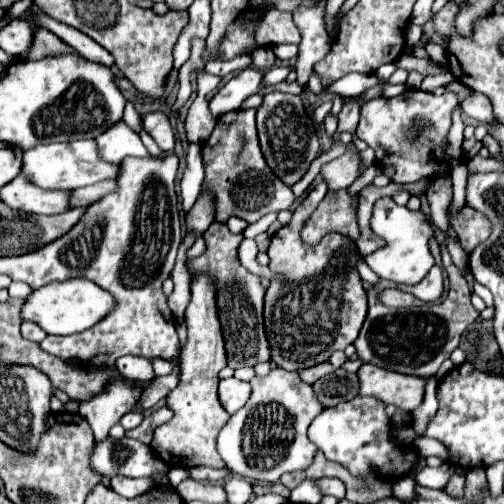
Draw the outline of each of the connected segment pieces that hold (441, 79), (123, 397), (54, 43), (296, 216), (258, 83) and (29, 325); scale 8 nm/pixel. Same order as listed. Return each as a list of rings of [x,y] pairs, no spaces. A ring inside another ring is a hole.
[[[446,73],[446,75],[438,75],[438,77],[426,77],[424,81],[422,81],[422,91],[434,91],[434,89],[438,89],[438,87],[442,87],[444,83],[448,83],[448,81],[454,81],[454,77],[452,77],[452,73]]]
[[[114,381],[106,387],[104,393],[96,395],[88,403],[80,403],[78,413],[90,421],[90,427],[94,431],[94,441],[104,441],[108,437],[110,427],[120,423],[120,417],[128,413],[139,401],[141,396],[138,389],[126,387],[120,381]]]
[[[38,29],[36,31],[36,37],[34,37],[34,43],[32,43],[32,49],[28,51],[26,59],[30,61],[38,61],[38,59],[44,59],[44,57],[56,57],[56,55],[70,55],[70,53],[76,53],[72,51],[72,47],[68,47],[64,41],[60,41],[54,33],[50,33],[48,29]]]
[[[326,181],[314,185],[306,199],[302,199],[292,213],[290,223],[276,233],[276,239],[272,239],[268,247],[270,269],[274,273],[282,273],[288,283],[270,283],[264,303],[264,325],[272,349],[272,361],[288,371],[300,371],[318,365],[334,351],[346,349],[346,345],[356,341],[368,313],[366,291],[356,269],[358,253],[350,245],[350,237],[342,233],[330,233],[324,235],[316,247],[304,245],[298,237],[302,223],[316,209],[326,191]],[[316,189],[320,189],[320,193],[316,193]]]
[[[248,67],[240,73],[236,73],[224,87],[218,89],[218,93],[210,99],[210,111],[214,117],[222,117],[230,111],[238,111],[242,101],[250,95],[266,95],[270,87],[264,83],[264,73],[260,69]]]
[[[24,321],[24,323],[22,323],[22,335],[24,335],[26,339],[34,341],[34,343],[40,343],[40,341],[46,337],[44,329],[40,329],[40,325],[36,325],[34,321]]]

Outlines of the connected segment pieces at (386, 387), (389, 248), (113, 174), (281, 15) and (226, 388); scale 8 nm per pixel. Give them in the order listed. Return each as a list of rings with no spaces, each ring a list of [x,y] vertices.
[[[368,363],[360,367],[358,377],[360,377],[360,395],[378,397],[380,401],[394,403],[404,411],[414,411],[422,405],[424,389],[428,383],[426,377],[402,375]]]
[[[388,197],[378,199],[372,213],[372,229],[386,241],[386,247],[374,251],[364,261],[380,279],[404,285],[418,285],[435,265],[428,245],[433,236],[433,226],[422,210],[411,211],[406,206],[396,205]]]
[[[94,139],[38,145],[34,149],[24,151],[22,161],[22,173],[44,189],[78,189],[104,179],[116,179],[120,173],[120,165],[112,165],[100,157]]]
[[[271,10],[260,19],[256,31],[258,47],[278,45],[278,43],[300,43],[298,27],[292,21],[292,13]]]
[[[236,377],[222,379],[218,385],[218,399],[228,413],[236,413],[250,397],[250,383]]]

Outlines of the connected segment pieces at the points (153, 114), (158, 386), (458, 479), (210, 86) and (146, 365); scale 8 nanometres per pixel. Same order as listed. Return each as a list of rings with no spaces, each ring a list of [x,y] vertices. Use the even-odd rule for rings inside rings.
[[[150,111],[144,115],[144,129],[152,135],[160,149],[174,149],[176,137],[170,127],[168,115],[162,111]]]
[[[180,355],[170,359],[172,363],[172,373],[166,377],[156,377],[156,381],[150,385],[150,389],[146,391],[146,395],[142,395],[140,399],[140,407],[142,409],[150,409],[152,405],[156,405],[162,397],[166,397],[178,383],[180,383]]]
[[[454,473],[446,485],[446,491],[454,497],[462,497],[464,495],[464,487],[466,487],[466,477],[462,473]]]
[[[206,71],[198,73],[198,93],[206,95],[206,91],[214,91],[218,87],[218,83],[220,83],[220,77],[210,75]]]
[[[126,355],[126,357],[120,357],[116,361],[116,367],[118,371],[128,377],[128,379],[138,379],[138,381],[150,381],[154,379],[154,371],[152,371],[152,365],[148,359],[140,359],[140,357],[134,357],[134,355]]]

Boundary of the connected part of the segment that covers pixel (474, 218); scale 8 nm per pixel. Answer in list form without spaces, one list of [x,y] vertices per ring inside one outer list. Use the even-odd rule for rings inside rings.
[[[464,205],[458,213],[448,211],[447,217],[450,227],[456,231],[460,245],[466,249],[466,253],[472,253],[492,233],[490,231],[492,227],[484,221],[484,217],[474,209],[470,209],[468,205]]]

